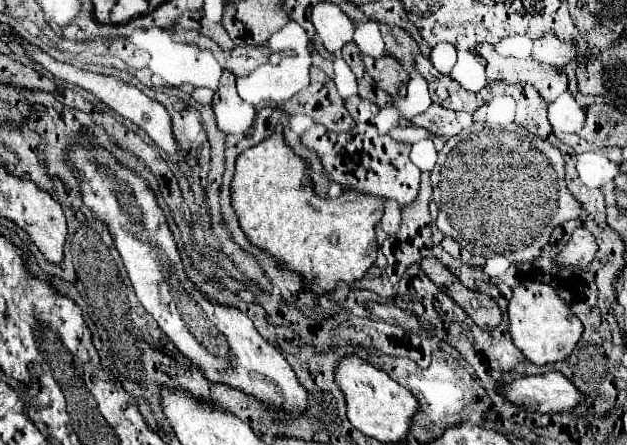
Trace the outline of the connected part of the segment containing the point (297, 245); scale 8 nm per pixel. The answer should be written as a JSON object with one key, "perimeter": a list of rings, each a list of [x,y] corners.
{"perimeter":[[[282,125],[264,139],[262,143],[246,149],[236,159],[236,173],[232,181],[232,205],[240,217],[246,237],[260,249],[274,255],[280,263],[284,261],[292,271],[312,281],[312,291],[324,295],[334,289],[336,281],[352,283],[362,279],[368,267],[376,261],[376,233],[374,227],[384,215],[384,197],[366,195],[352,187],[340,191],[338,197],[330,199],[328,195],[318,195],[310,179],[310,165],[306,159],[294,153],[286,143]]]}

